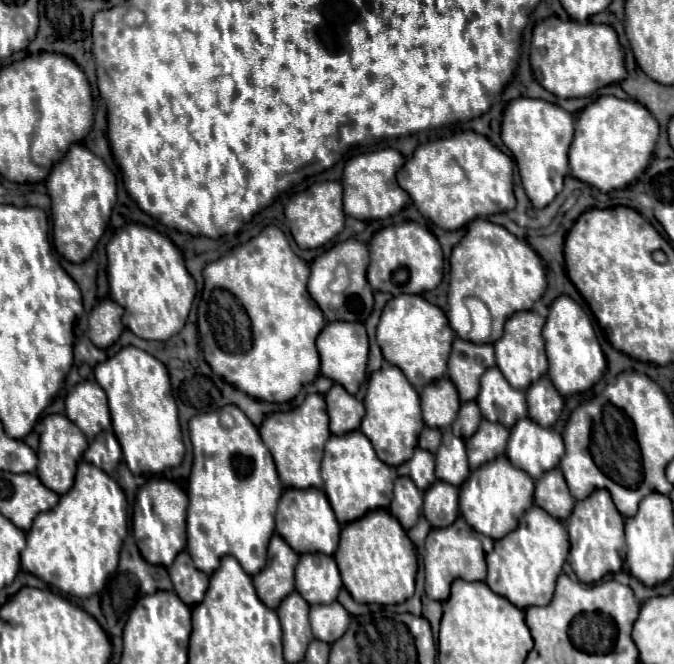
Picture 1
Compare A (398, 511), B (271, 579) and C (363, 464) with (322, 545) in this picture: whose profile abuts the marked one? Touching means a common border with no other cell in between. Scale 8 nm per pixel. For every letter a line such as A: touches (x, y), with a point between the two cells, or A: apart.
A: apart
B: touches (287, 543)
C: touches (331, 507)

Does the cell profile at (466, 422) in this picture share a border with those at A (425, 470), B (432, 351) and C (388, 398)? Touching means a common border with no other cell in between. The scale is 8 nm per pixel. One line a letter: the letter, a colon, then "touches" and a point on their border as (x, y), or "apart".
A: apart
B: apart
C: apart

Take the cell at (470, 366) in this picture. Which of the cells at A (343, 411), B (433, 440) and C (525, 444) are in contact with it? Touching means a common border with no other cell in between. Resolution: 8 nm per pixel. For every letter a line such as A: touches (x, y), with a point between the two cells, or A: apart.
A: apart
B: apart
C: apart

